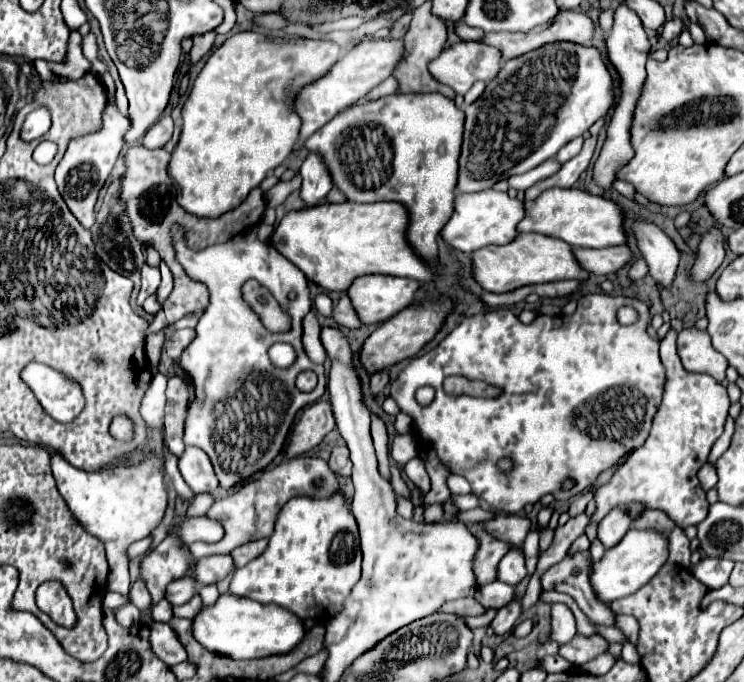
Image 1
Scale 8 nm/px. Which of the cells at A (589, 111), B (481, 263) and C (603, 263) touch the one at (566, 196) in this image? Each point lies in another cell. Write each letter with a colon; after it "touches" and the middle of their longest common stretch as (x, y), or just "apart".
A: apart
B: touches (547, 235)
C: touches (599, 247)

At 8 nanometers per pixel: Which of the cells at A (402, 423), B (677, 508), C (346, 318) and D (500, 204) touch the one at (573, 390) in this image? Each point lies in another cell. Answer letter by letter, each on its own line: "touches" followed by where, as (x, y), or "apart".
A: touches (410, 417)
B: touches (661, 397)
C: apart
D: apart

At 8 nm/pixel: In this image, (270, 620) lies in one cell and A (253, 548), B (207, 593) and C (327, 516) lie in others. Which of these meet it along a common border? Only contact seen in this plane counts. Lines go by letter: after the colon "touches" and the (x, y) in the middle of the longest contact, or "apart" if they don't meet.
A: apart
B: touches (213, 603)
C: touches (267, 604)

